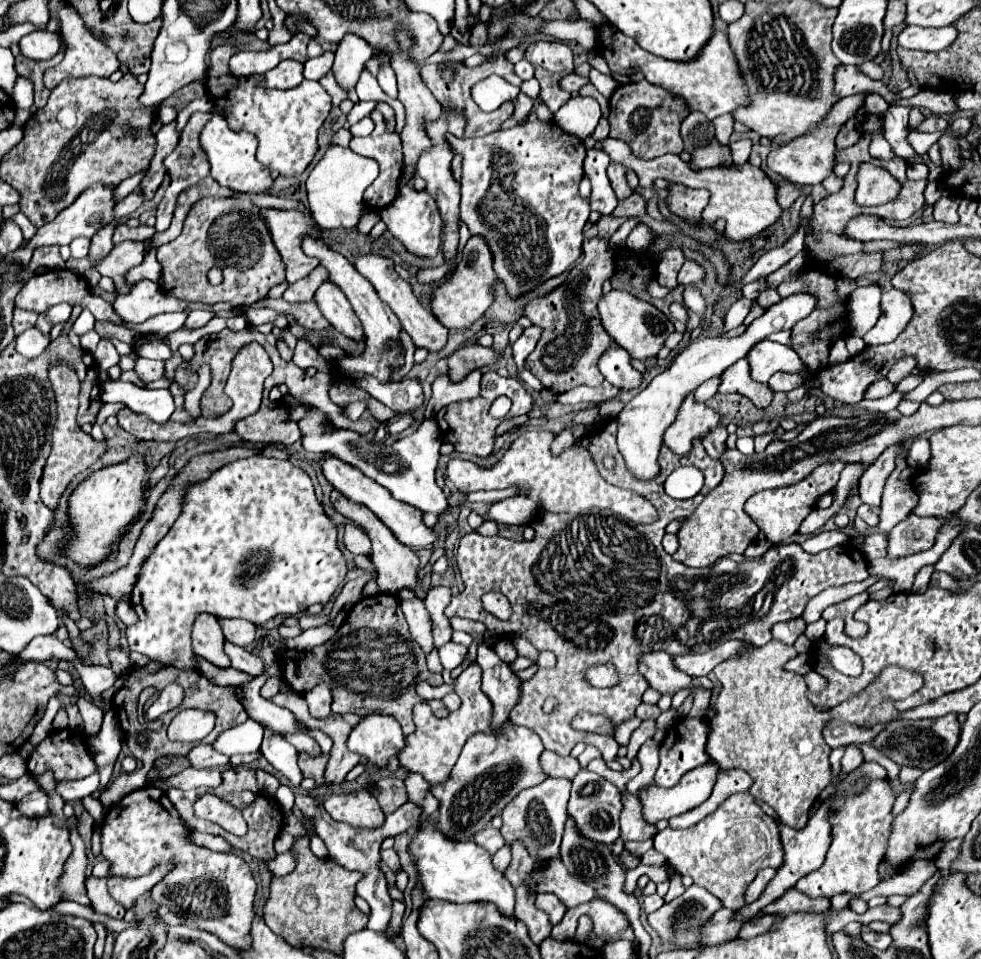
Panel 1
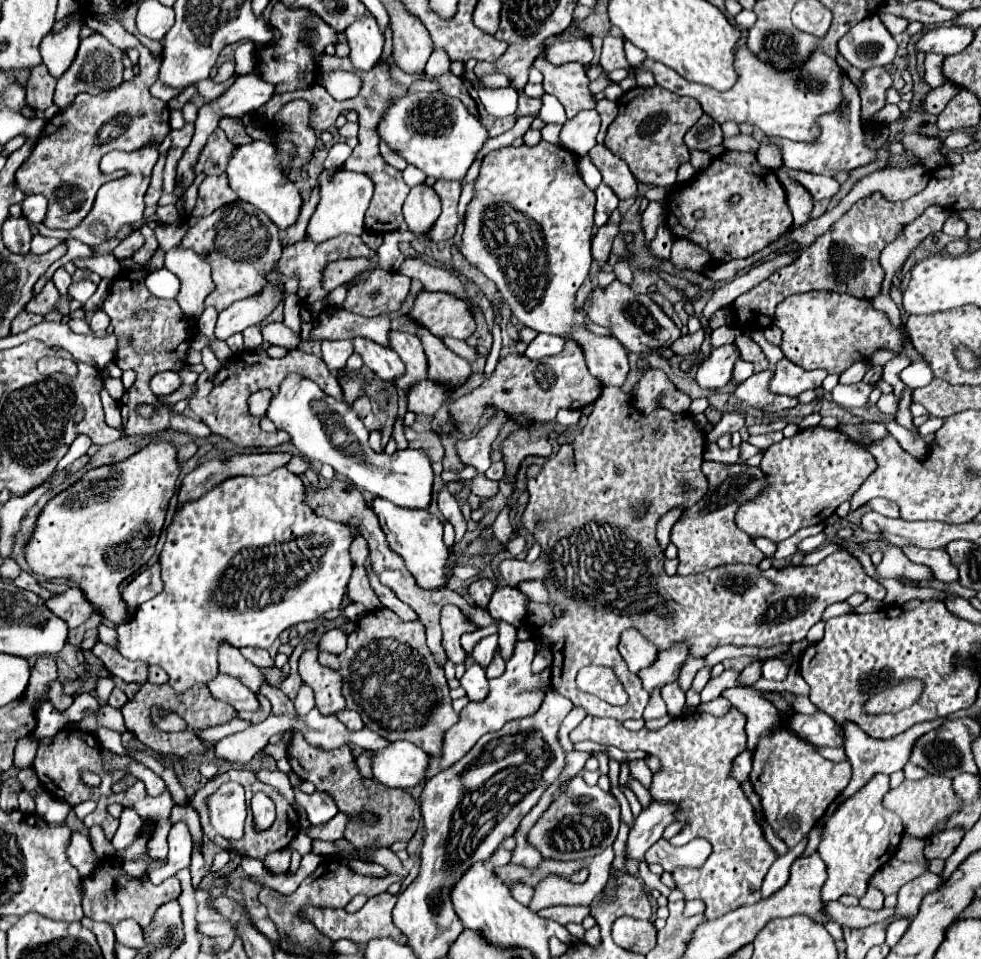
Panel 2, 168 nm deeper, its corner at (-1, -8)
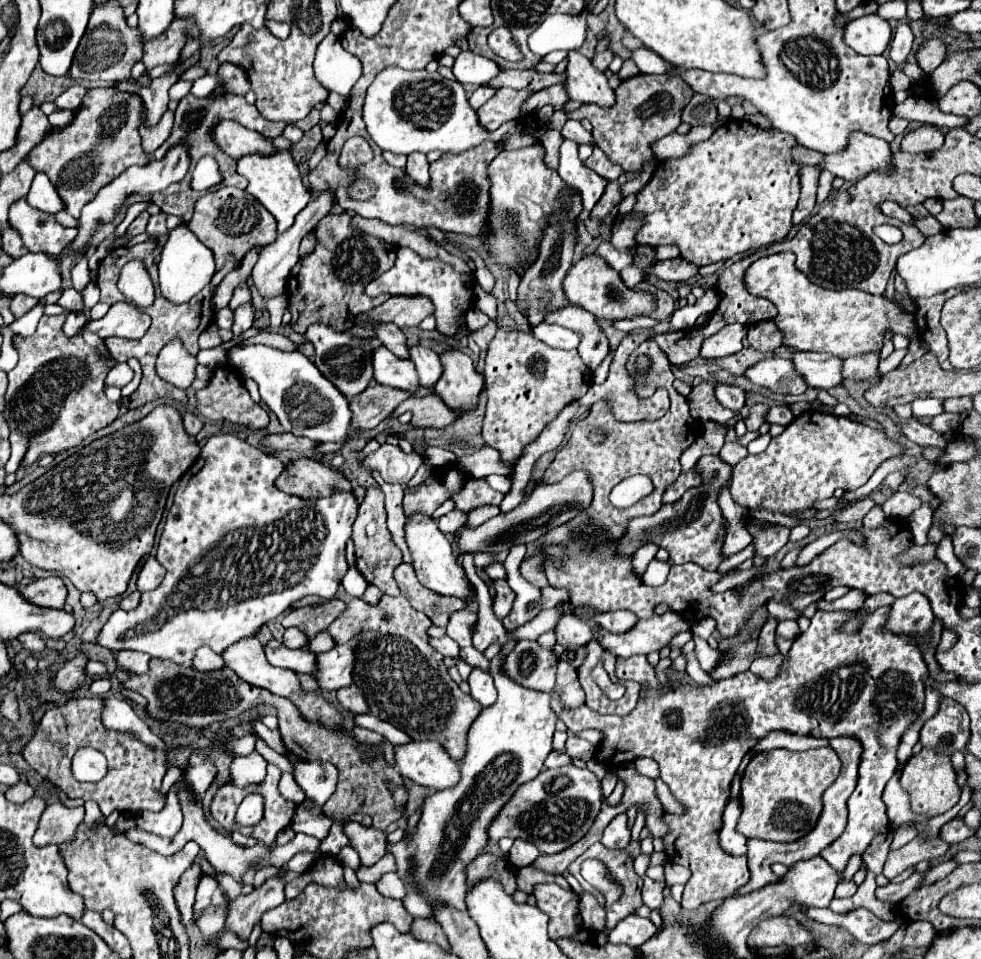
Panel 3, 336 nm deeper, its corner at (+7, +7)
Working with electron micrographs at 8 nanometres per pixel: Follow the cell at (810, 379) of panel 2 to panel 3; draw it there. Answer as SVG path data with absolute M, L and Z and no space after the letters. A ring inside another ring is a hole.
M794 351L792 363L808 387L832 389L842 383L842 359L838 357L832 357L828 353Z

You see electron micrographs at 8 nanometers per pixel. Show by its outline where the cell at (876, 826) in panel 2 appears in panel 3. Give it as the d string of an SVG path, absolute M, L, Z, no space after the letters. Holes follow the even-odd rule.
M878 607L872 613L860 611L816 611L812 617L812 625L800 633L790 649L788 661L782 665L780 675L774 681L762 681L754 673L744 671L740 675L734 675L730 679L718 681L714 687L702 687L696 685L688 675L678 675L670 669L666 669L668 679L682 679L686 687L676 687L670 683L670 693L658 695L658 681L654 677L654 667L648 665L646 657L628 657L616 661L616 675L620 679L632 679L638 683L648 683L650 693L644 701L638 701L636 709L624 717L620 715L600 715L592 711L590 707L580 707L574 711L564 711L554 697L554 709L558 717L566 723L568 729L600 729L604 731L606 739L602 747L598 747L596 757L600 763L604 763L608 769L618 767L622 761L632 761L638 757L652 757L660 765L660 777L670 787L672 795L680 801L680 805L686 809L682 815L668 815L664 817L664 823L668 825L668 833L662 837L664 851L670 861L684 865L692 871L692 877L684 885L684 897L682 907L684 909L698 909L700 905L708 901L728 899L736 895L748 881L750 881L750 869L746 855L734 857L726 853L720 847L718 835L722 829L722 815L724 807L730 801L730 783L736 775L736 769L742 761L742 757L764 737L764 733L772 729L788 729L792 733L804 733L814 737L858 737L862 741L864 753L860 761L860 779L854 789L854 793L848 799L848 825L844 833L828 845L828 849L822 849L822 857L840 873L846 869L852 855L862 855L872 839L876 835L890 831L890 821L886 815L886 805L882 801L882 791L886 781L894 775L898 759L896 759L896 747L900 741L900 733L908 729L908 725L916 719L916 713L920 713L920 705L924 705L924 687L928 673L928 663L924 659L924 643L938 643L942 633L942 619L934 619L930 637L912 637L912 635L898 635L886 629L890 607ZM850 619L860 619L860 629L854 633L844 633L842 627ZM862 663L866 663L866 673L862 675ZM606 751L614 751L610 759L606 759Z

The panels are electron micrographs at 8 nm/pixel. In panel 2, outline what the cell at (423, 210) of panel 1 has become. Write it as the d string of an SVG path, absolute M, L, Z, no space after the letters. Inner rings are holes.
M428 184L410 190L404 202L404 218L414 236L424 236L440 216L440 198Z

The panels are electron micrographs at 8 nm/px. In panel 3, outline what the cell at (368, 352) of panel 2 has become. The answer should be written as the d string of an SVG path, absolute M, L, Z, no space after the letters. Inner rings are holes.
M376 347L372 351L372 365L374 365L374 379L382 385L408 391L414 391L420 385L412 361L400 359L384 347Z

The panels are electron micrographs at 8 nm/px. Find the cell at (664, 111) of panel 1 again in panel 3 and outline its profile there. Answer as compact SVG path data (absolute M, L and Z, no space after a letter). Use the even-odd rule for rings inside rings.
M640 73L636 77L630 77L622 81L622 85L614 91L616 103L612 107L600 107L600 105L582 105L576 111L568 113L568 119L590 119L592 123L592 137L596 145L624 171L640 173L644 167L644 161L656 159L652 145L674 133L680 125L682 109L692 99L694 91L680 79L672 79L668 75L648 75Z

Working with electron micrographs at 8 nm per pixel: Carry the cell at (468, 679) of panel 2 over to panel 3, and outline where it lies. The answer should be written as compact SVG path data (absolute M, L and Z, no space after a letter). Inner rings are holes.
M472 667L468 675L468 685L470 685L470 695L482 703L482 707L488 707L496 701L496 689L490 671L484 671L480 667Z

